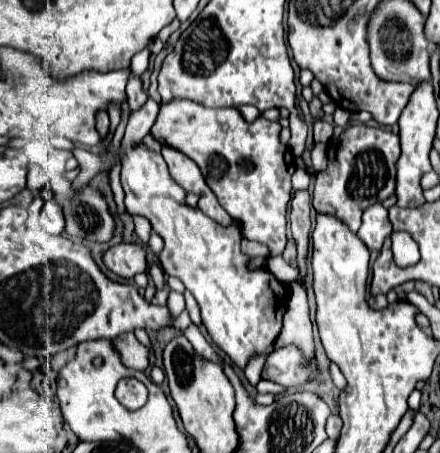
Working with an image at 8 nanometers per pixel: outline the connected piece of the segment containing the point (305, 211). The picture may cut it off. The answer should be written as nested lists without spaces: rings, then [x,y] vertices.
[[[295,191],[291,199],[291,231],[293,239],[297,243],[297,267],[299,267],[299,279],[297,283],[305,287],[305,277],[307,277],[307,253],[309,253],[309,239],[311,239],[311,195],[309,191]]]

